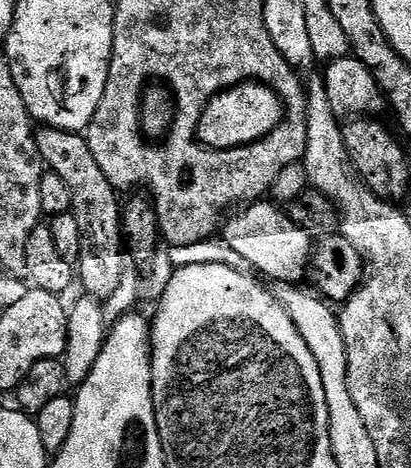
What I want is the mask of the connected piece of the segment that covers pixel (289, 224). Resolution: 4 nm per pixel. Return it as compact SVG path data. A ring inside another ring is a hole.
M252 202L242 210L236 211L239 213L235 217L232 215L222 225L221 239L233 250L237 250L237 254L241 254L248 269L256 268L251 270L260 277L268 276L269 279L280 280L283 284L298 285L295 283L306 272L308 275L309 265L313 260L313 238L300 224L293 223L290 215L284 209L283 212L279 209L282 207L278 203L267 203Z

